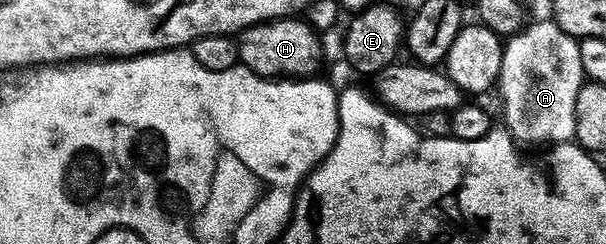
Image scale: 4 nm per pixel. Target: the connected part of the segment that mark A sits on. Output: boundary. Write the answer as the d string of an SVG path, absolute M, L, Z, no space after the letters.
M553 19L531 21L505 41L496 90L503 98L503 125L515 141L558 146L573 139L576 95L586 78L578 43Z

